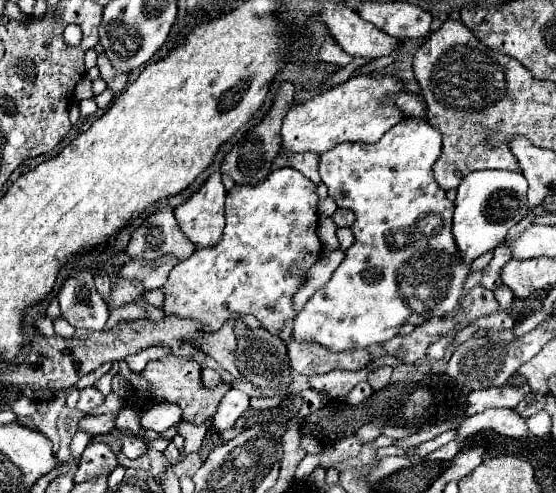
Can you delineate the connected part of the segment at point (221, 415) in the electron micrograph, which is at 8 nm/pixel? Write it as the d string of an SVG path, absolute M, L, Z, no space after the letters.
M229 389L217 405L217 413L213 417L213 425L217 431L231 429L235 421L249 409L249 397L239 389Z

